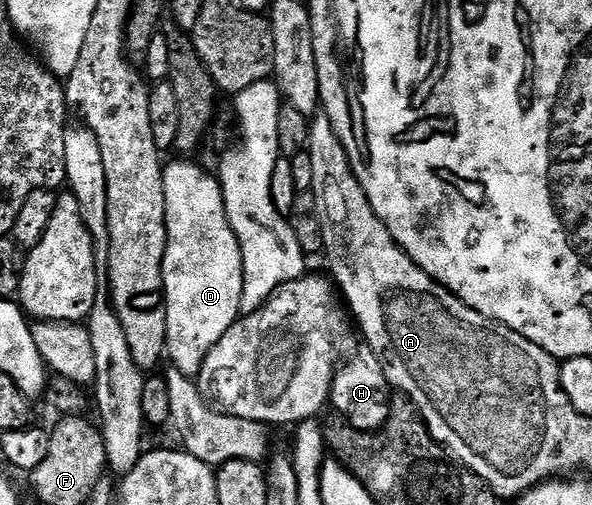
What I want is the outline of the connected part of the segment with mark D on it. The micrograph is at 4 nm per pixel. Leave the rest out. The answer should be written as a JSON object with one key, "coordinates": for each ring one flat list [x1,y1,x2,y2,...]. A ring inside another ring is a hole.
{"coordinates":[[178,157,175,163,167,162,162,171,164,177,164,195,166,197,166,253,164,255,164,265,162,266,162,290,164,292,164,302,166,304,166,349,168,359,171,359,173,366,181,370,189,377,197,377,202,371,204,361,208,353,232,329,232,325,240,318,240,297,241,290,244,288,244,269,242,268,241,247,238,244,236,233,233,232,232,225,229,223,228,213,225,212,224,193,219,183,219,176,212,173,209,175,202,167,197,167,194,163,189,163,189,158]]}

